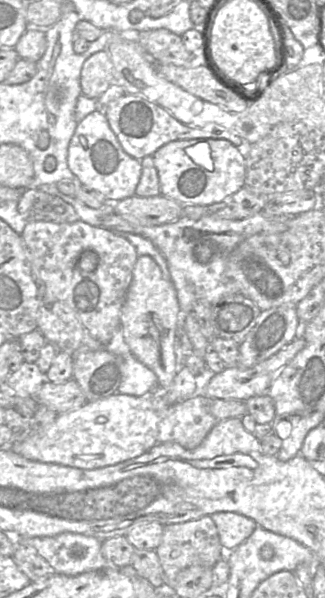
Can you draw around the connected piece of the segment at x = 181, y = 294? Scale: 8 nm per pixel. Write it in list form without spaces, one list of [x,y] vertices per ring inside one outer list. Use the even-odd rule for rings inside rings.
[[[110,213],[103,218],[102,227],[115,232],[127,232],[141,235],[153,243],[167,262],[170,272],[170,281],[176,291],[182,319],[182,314],[190,312],[197,300],[206,300],[210,304],[215,304],[222,297],[239,293],[237,284],[226,276],[227,260],[230,254],[242,242],[253,235],[285,232],[288,227],[288,219],[291,217],[292,216],[268,216],[263,213],[257,213],[241,220],[230,220],[219,217],[201,217],[200,219],[180,217],[176,221],[162,225],[142,225],[136,220],[129,220],[127,217],[120,214]]]

